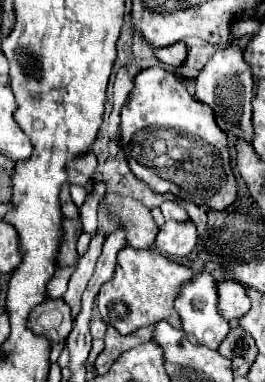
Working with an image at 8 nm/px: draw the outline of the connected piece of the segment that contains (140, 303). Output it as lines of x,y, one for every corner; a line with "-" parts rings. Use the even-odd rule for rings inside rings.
126,245
118,253
118,265
116,265
116,275
112,281
104,283
96,303
100,309
102,319
116,327
122,335
128,335
140,327
154,325
158,321
168,321
172,327
180,327
180,317
176,317
174,311
174,297
178,293
178,287
192,279
192,271
178,261
158,253
158,251
138,251

